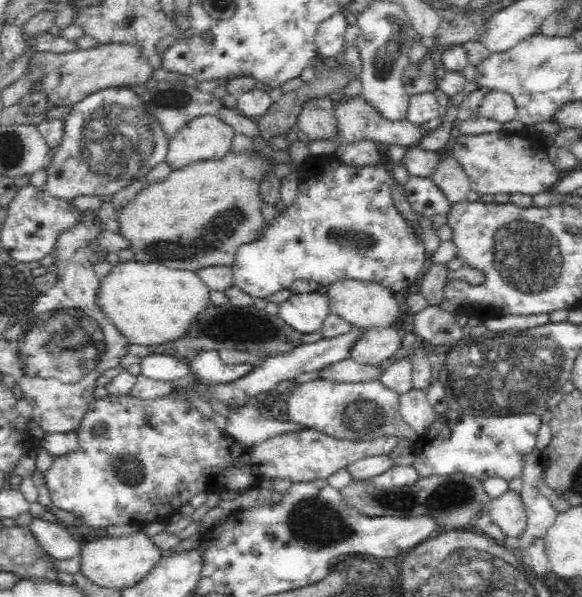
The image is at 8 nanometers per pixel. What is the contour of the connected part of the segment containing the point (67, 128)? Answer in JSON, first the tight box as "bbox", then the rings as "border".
{"bbox":[44,86,170,201],"border":[[[127,86],[101,89],[65,108],[70,109],[63,119],[63,139],[54,150],[49,169],[45,170],[47,181],[44,187],[49,195],[69,201],[79,195],[113,197],[131,182],[145,179],[151,169],[165,161],[170,138],[162,131],[161,124],[150,116],[141,98]]]}

